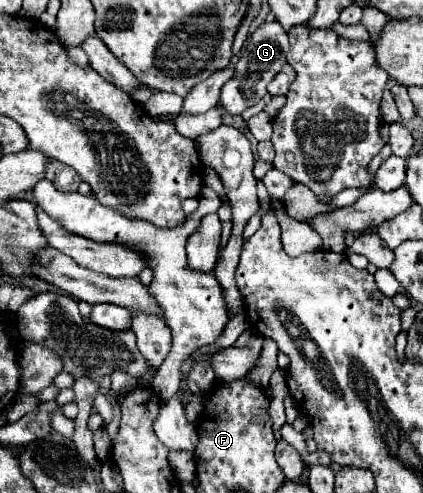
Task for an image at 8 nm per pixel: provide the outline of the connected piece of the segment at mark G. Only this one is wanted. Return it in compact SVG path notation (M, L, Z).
M276 20L260 24L256 32L246 38L242 52L240 52L242 56L238 60L238 68L234 70L234 76L222 86L220 102L224 110L230 114L242 114L244 108L256 104L268 92L266 88L272 82L274 74L278 74L278 70L282 70L282 66L288 64L286 60L288 52L290 52L290 42L288 42L286 30L282 30L282 26Z

